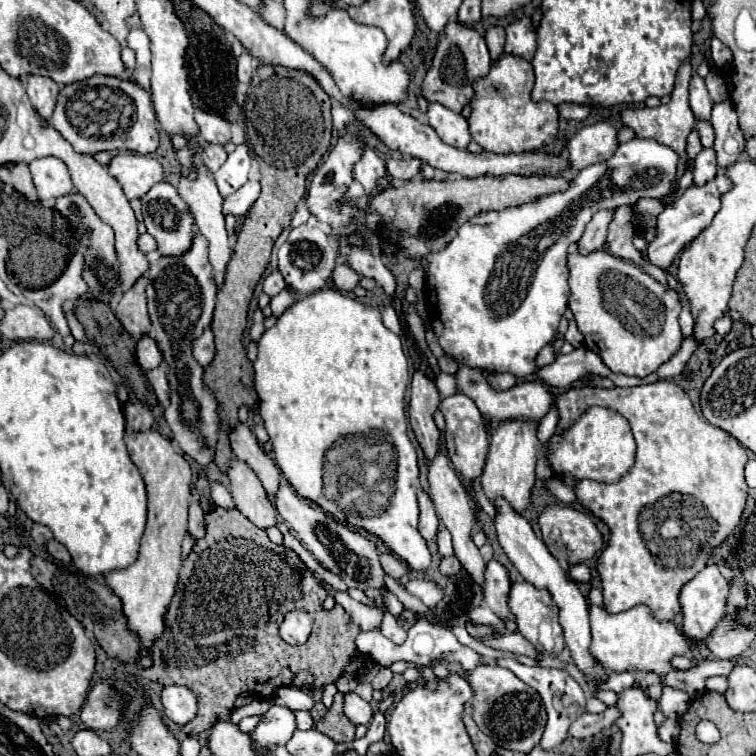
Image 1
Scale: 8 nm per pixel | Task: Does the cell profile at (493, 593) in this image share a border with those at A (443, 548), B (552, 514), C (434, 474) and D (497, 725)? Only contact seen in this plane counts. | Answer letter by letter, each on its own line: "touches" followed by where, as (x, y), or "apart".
A: apart
B: apart
C: touches (484, 574)
D: apart

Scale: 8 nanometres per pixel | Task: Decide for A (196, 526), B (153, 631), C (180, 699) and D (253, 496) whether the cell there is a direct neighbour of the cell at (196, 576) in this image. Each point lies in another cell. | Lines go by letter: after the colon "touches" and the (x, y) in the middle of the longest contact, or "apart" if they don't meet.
A: touches (205, 528)
B: touches (163, 620)
C: touches (193, 694)
D: touches (250, 520)

